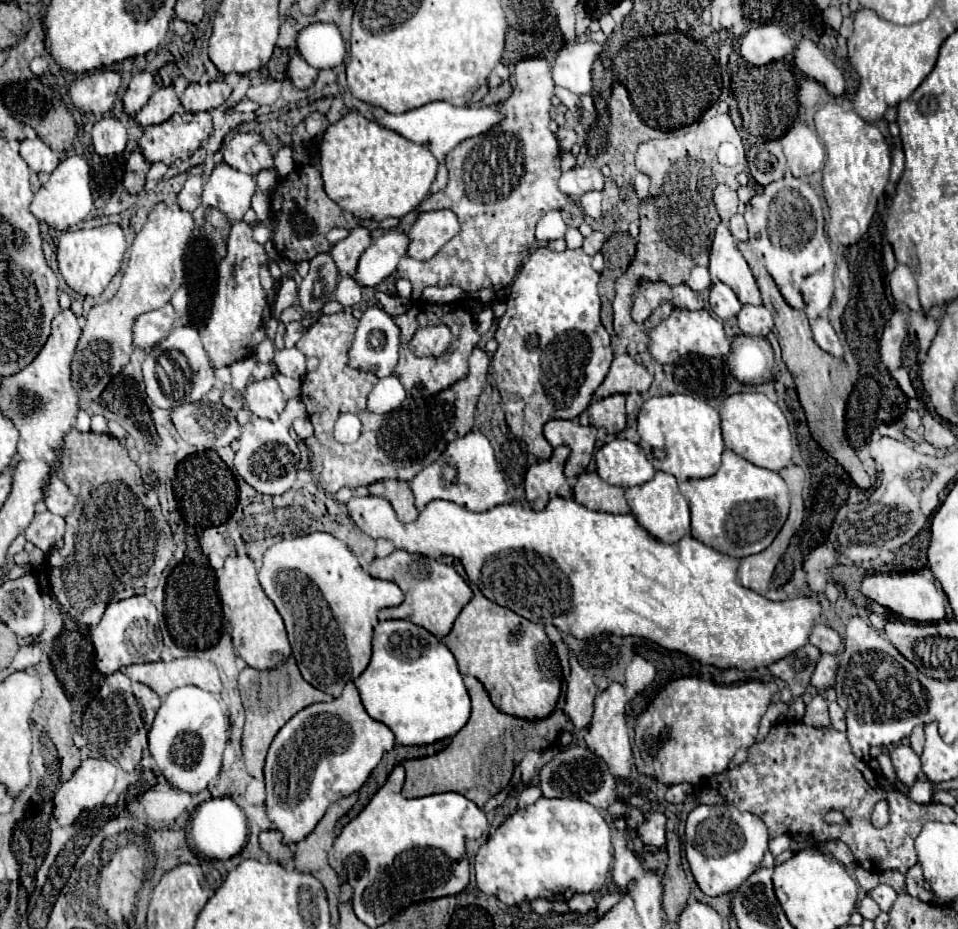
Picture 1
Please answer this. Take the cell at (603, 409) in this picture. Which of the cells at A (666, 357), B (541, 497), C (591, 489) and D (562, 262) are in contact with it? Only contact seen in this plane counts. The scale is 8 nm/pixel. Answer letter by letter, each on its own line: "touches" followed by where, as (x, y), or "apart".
A: apart
B: apart
C: apart
D: touches (586, 409)

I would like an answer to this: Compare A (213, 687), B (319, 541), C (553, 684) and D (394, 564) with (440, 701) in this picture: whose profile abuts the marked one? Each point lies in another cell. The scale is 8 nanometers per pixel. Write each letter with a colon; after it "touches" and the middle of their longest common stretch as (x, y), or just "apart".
A: apart
B: touches (372, 652)
C: touches (448, 649)
D: touches (414, 624)

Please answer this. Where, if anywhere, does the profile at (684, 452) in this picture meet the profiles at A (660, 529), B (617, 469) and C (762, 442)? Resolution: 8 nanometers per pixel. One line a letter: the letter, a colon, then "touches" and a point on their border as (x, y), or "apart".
A: touches (668, 472)
B: touches (646, 456)
C: touches (721, 428)

